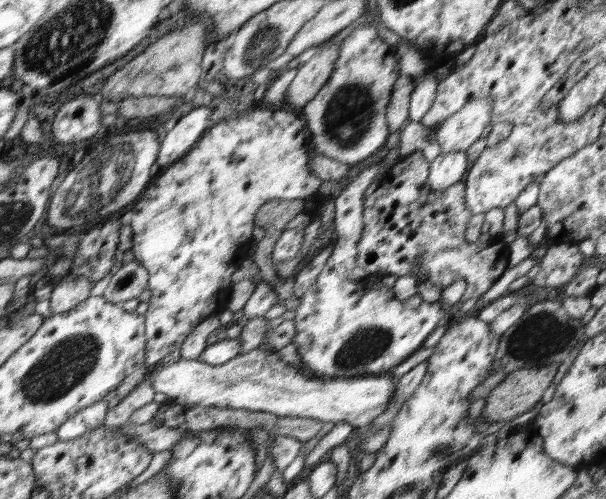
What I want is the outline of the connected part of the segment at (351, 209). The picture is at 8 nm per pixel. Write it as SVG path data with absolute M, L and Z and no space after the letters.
M381 156L378 161L365 166L335 199L334 236L336 242L331 256L318 274L316 284L312 286L311 290L305 292L303 297L299 298L300 304L295 311L294 319L297 332L292 338L292 342L297 346L297 354L301 356L302 370L313 377L352 379L391 370L397 364L403 363L409 354L413 355L415 350L419 350L419 346L436 328L444 327L443 320L447 324L452 318L451 312L443 308L439 302L423 301L419 294L402 301L395 296L393 289L385 287L380 281L373 288L367 284L357 288L358 281L350 279L351 272L356 267L358 242L362 238L362 230L365 226L362 217L365 207L363 197L367 188L377 178L383 159L384 157Z

